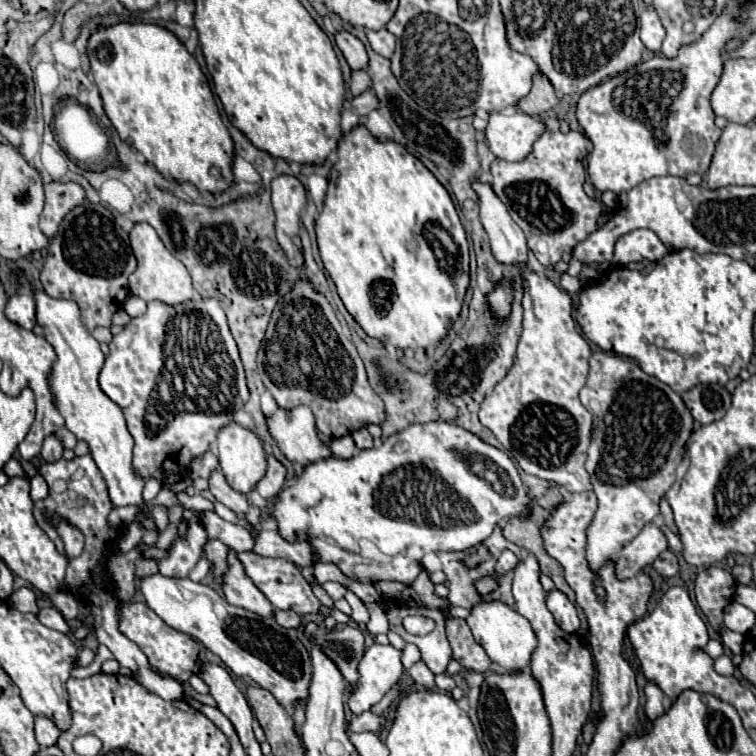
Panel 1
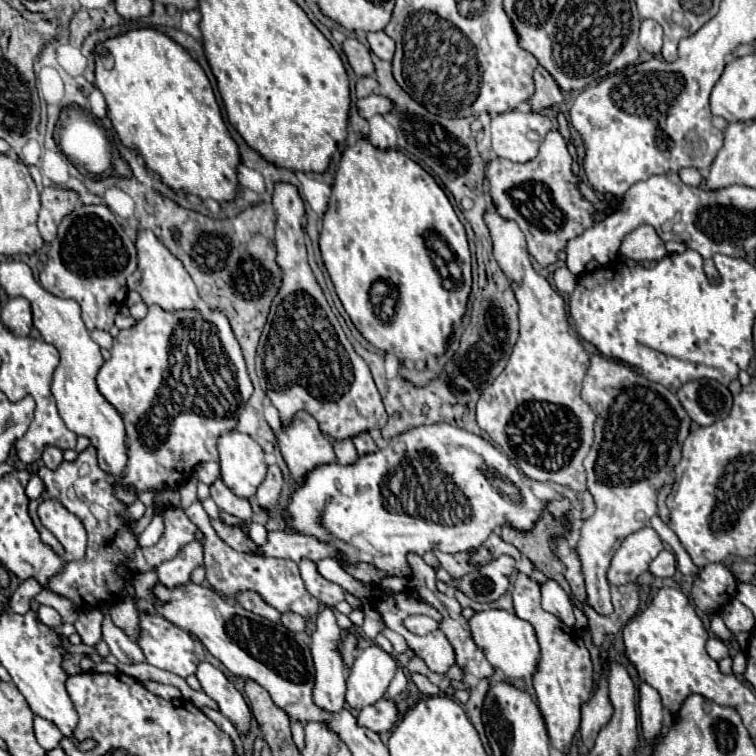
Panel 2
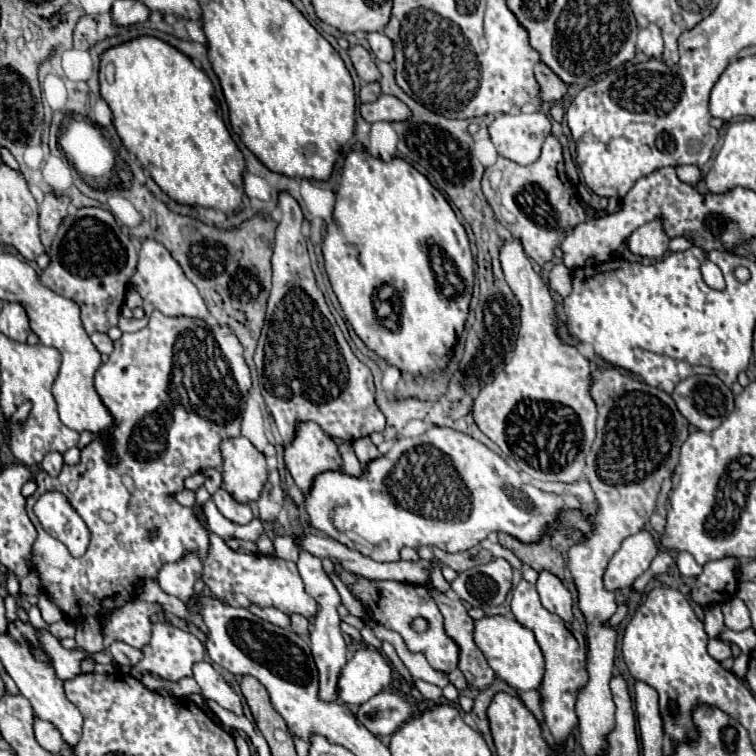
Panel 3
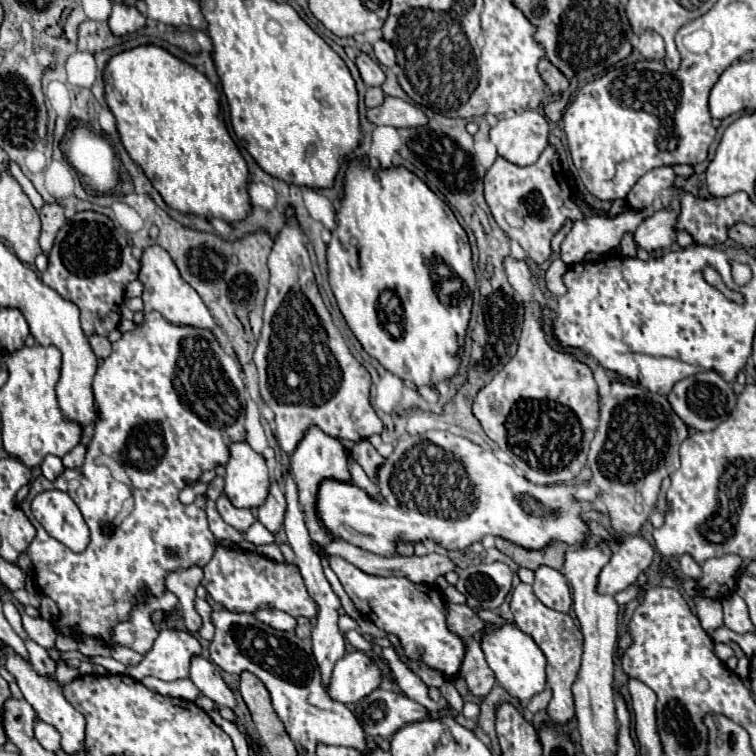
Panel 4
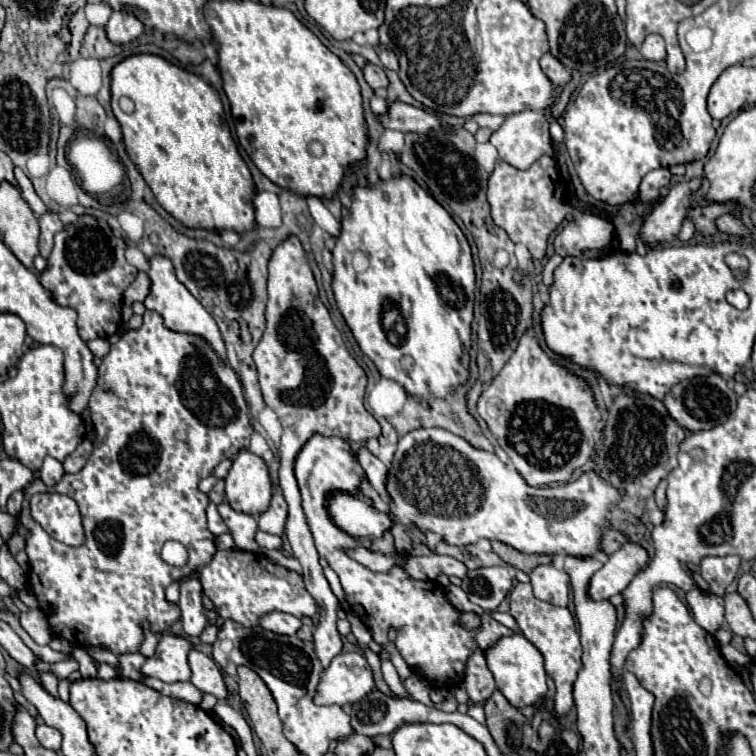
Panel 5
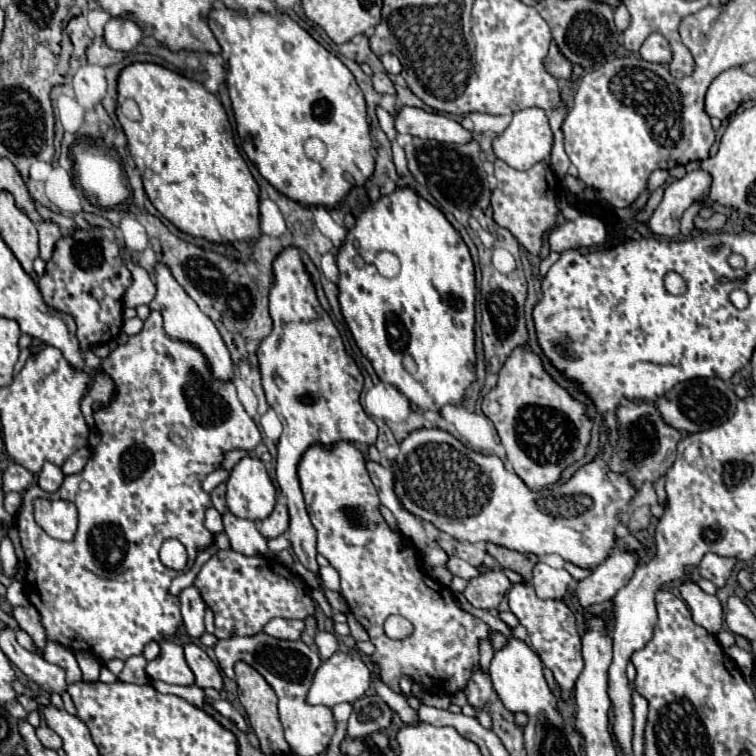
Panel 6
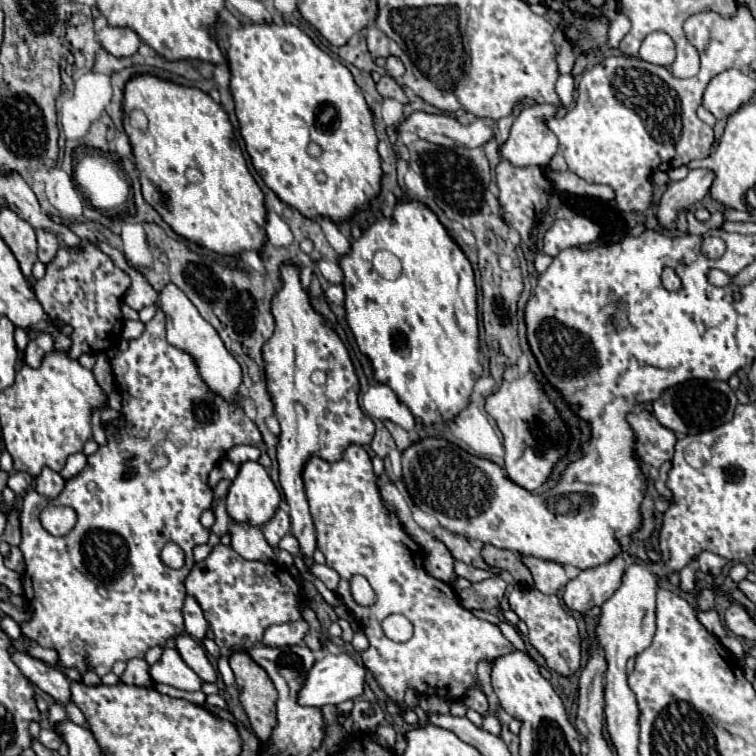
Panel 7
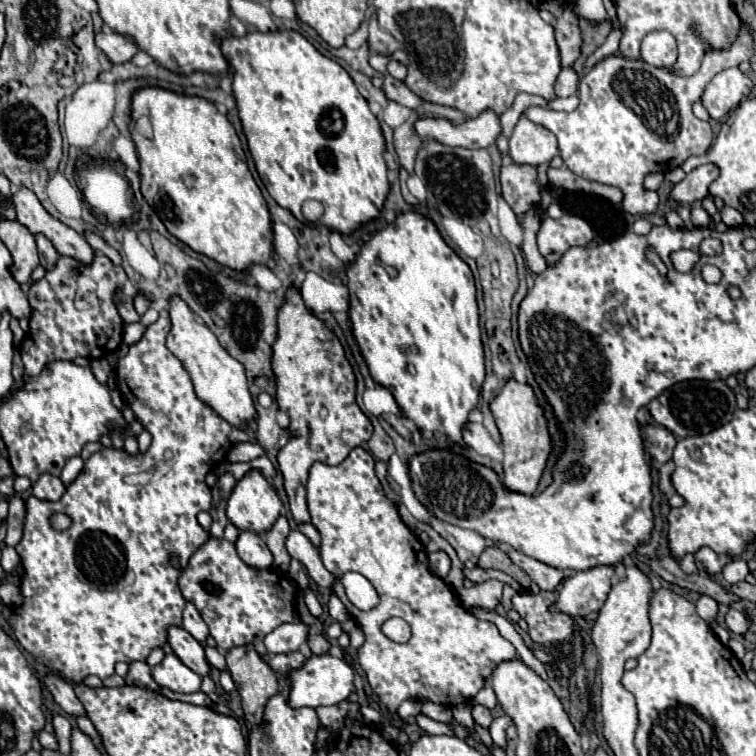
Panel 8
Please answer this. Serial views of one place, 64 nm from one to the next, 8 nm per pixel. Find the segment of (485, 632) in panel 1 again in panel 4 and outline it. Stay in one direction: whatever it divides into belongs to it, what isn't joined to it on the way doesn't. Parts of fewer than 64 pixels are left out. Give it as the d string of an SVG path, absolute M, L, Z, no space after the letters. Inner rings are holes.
M486 624L486 636L482 640L482 650L486 656L488 666L496 674L498 684L512 696L518 698L520 702L530 700L534 694L542 692L546 688L546 658L542 650L536 646L536 642L524 634L516 626L494 626Z

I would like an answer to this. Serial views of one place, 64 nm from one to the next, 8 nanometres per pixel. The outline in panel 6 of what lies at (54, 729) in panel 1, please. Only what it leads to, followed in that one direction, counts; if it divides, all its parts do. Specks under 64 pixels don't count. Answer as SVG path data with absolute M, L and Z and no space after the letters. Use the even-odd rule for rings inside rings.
M40 726L40 728L36 730L36 736L38 736L38 740L40 740L46 748L52 748L52 750L60 750L60 748L62 748L60 736L58 736L52 728L48 728L48 726Z

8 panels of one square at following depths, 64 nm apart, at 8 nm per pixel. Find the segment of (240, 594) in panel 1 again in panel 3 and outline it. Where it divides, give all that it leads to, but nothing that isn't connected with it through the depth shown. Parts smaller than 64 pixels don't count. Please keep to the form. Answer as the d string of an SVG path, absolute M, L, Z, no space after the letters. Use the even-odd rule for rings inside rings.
M250 606L250 612L252 612L252 614L256 614L256 616L260 616L262 620L268 620L268 622L272 622L272 624L280 626L280 628L288 628L288 626L290 626L290 616L288 616L288 614L284 614L284 612L280 612L280 610L276 610L276 608Z

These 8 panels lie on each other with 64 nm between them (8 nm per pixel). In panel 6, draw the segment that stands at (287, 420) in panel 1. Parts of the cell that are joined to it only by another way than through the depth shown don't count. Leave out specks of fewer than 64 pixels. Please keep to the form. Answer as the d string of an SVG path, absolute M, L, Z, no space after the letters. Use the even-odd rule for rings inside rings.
M338 442L328 450L322 446L310 446L300 460L298 478L302 484L310 520L318 532L318 552L330 562L332 568L338 570L340 594L348 602L356 620L368 632L370 642L376 646L374 654L370 654L368 660L380 668L380 680L394 692L400 692L402 676L410 676L418 686L422 686L424 692L430 694L454 696L456 692L462 692L472 676L474 666L478 664L480 640L488 640L494 650L500 650L504 648L508 638L504 634L492 632L486 622L462 610L456 604L450 588L424 574L422 566L418 566L418 550L408 542L404 542L402 546L402 534L390 530L390 526L382 518L378 492L366 470L366 458L354 444ZM390 614L400 614L414 624L414 632L406 640L390 640L384 634L382 624Z

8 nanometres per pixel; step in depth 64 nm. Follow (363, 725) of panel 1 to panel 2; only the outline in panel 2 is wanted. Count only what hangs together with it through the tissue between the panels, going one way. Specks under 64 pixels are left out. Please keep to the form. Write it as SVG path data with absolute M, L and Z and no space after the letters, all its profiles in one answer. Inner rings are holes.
M380 698L376 704L370 704L368 708L362 708L358 712L358 724L374 730L376 734L390 732L396 720L398 720L398 706L394 700L386 698Z

